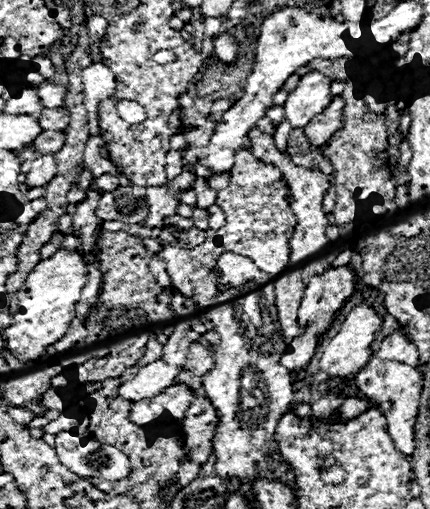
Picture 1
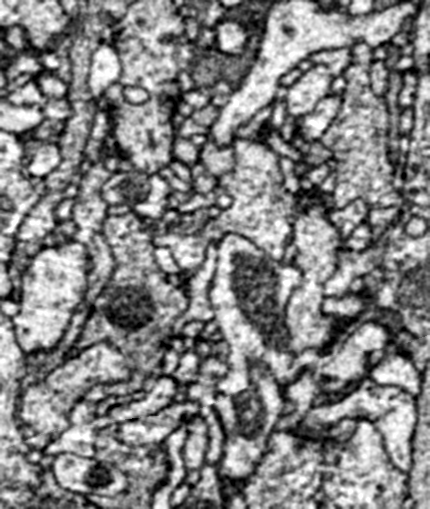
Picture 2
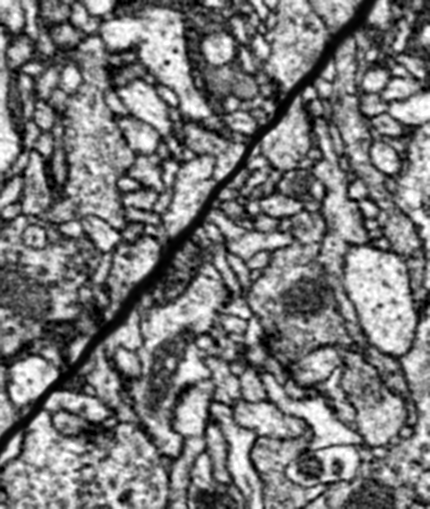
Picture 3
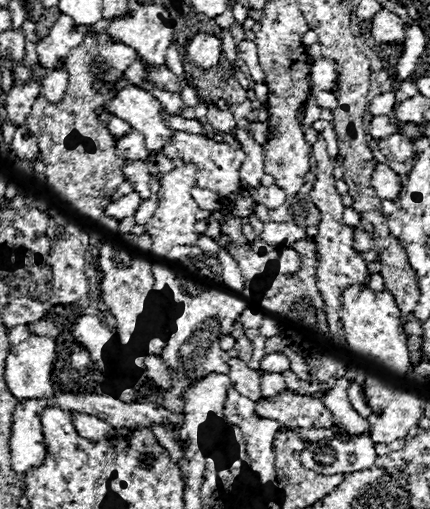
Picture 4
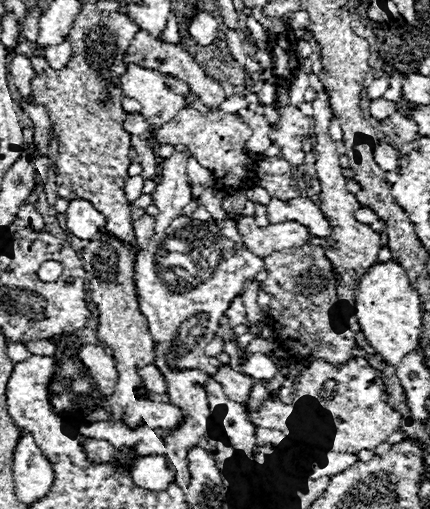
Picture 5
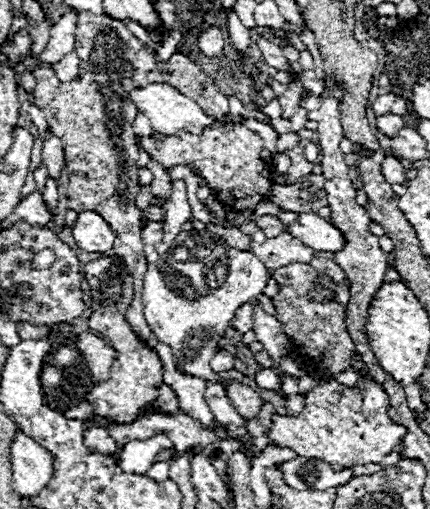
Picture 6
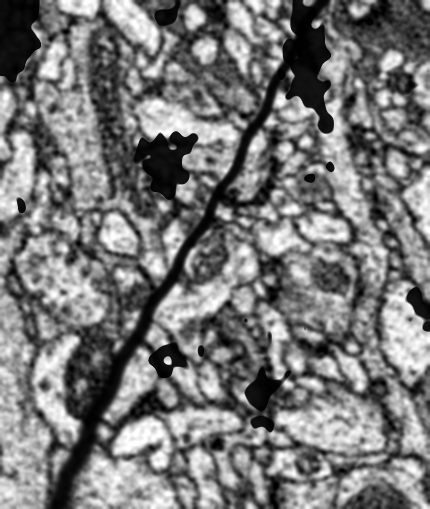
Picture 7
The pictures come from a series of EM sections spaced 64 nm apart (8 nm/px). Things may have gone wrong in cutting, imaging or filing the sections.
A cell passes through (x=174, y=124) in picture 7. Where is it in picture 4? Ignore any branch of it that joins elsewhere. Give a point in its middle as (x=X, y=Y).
(x=138, y=107)

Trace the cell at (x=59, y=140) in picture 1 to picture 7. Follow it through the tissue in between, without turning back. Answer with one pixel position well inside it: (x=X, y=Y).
(x=415, y=140)

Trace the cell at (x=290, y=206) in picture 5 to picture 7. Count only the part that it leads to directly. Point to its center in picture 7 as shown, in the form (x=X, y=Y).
(x=317, y=226)

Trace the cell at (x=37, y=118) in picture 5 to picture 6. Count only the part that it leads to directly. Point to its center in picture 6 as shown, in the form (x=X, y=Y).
(x=53, y=155)

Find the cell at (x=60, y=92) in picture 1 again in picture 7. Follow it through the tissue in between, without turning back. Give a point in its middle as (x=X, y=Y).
(x=382, y=98)

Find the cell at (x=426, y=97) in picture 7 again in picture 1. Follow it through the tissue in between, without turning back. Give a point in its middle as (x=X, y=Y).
(x=27, y=103)

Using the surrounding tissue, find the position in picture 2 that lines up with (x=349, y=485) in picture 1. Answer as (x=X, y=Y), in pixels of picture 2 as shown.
(x=343, y=497)

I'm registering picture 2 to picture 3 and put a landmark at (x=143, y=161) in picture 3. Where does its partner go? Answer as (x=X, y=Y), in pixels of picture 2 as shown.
(x=306, y=150)

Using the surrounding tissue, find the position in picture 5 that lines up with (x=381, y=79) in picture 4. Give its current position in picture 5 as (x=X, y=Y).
(x=378, y=60)

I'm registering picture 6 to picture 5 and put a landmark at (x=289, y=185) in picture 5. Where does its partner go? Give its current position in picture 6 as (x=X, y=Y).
(x=296, y=197)

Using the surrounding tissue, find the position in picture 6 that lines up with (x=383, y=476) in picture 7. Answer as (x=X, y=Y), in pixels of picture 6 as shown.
(x=381, y=485)

